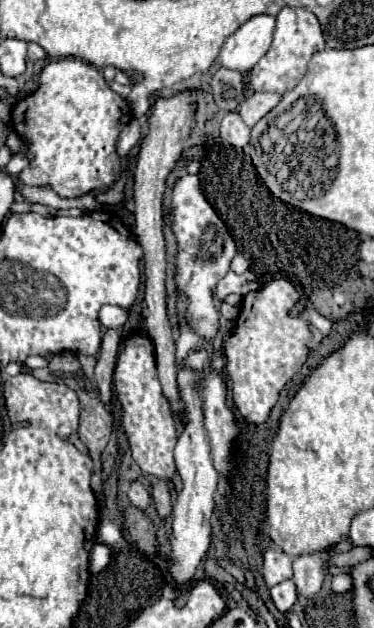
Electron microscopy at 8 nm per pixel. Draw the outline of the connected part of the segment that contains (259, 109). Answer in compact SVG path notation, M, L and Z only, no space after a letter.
M253 93L237 107L237 113L249 127L253 127L261 117L265 117L279 103L279 99L281 95L275 93Z

